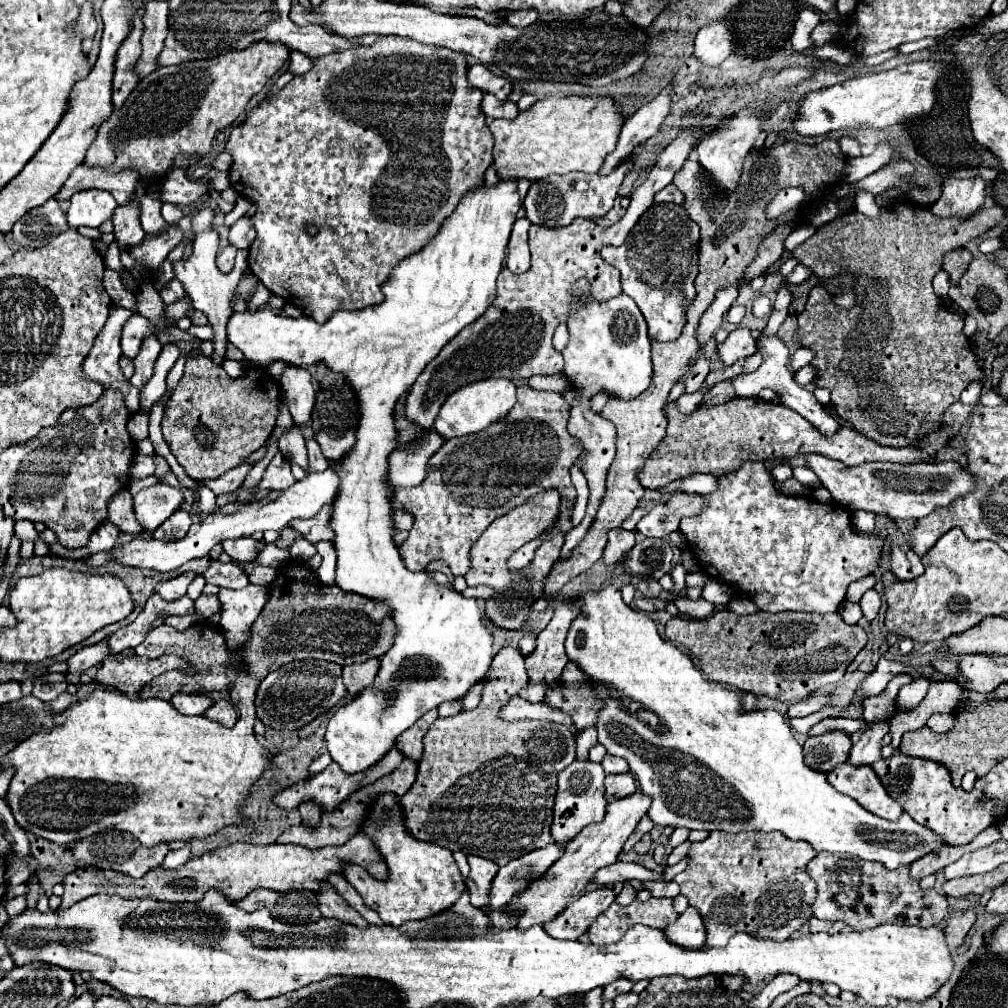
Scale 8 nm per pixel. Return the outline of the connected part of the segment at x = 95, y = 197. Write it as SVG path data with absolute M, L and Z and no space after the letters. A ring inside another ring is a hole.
M82 190L72 196L66 220L70 228L82 228L82 226L98 228L106 220L112 220L112 212L116 210L116 206L118 204L110 192Z

